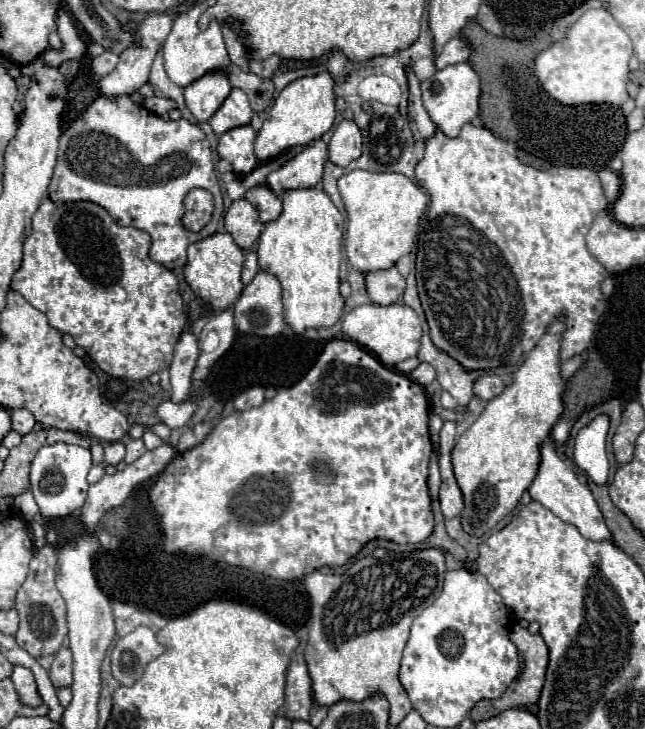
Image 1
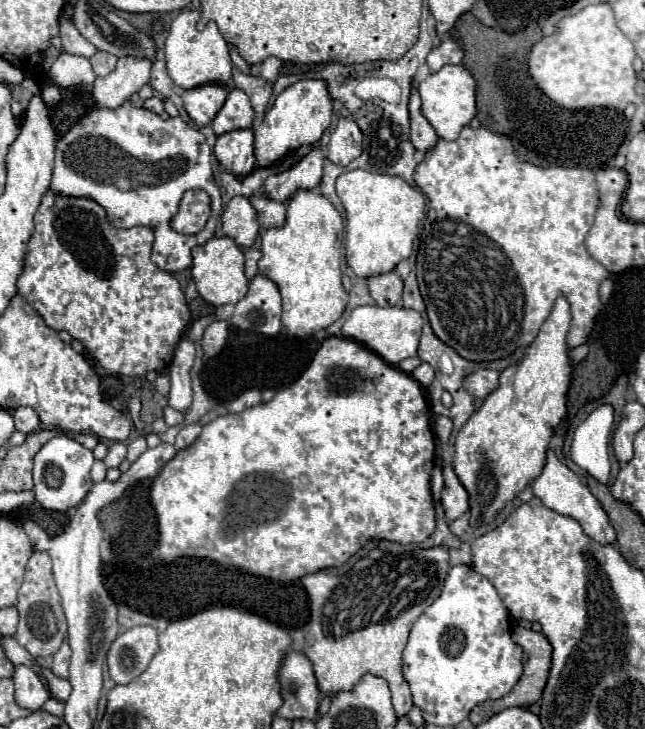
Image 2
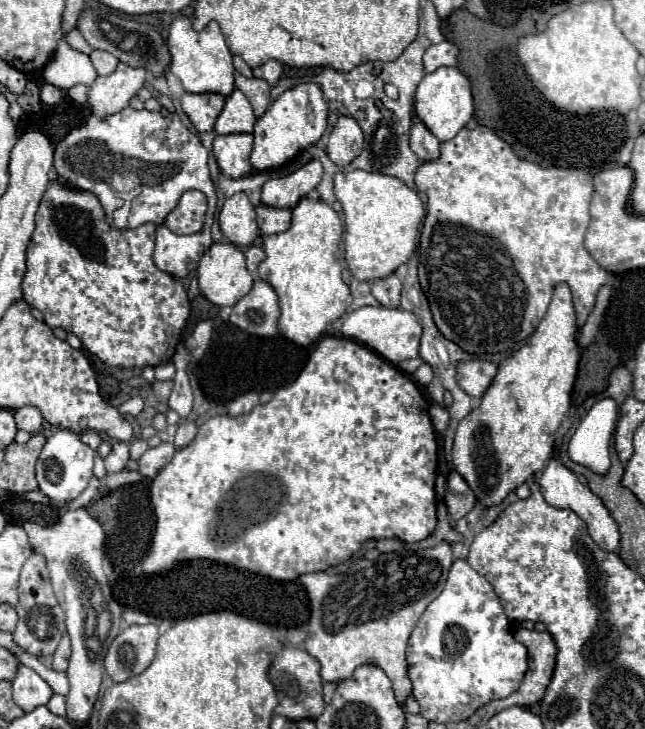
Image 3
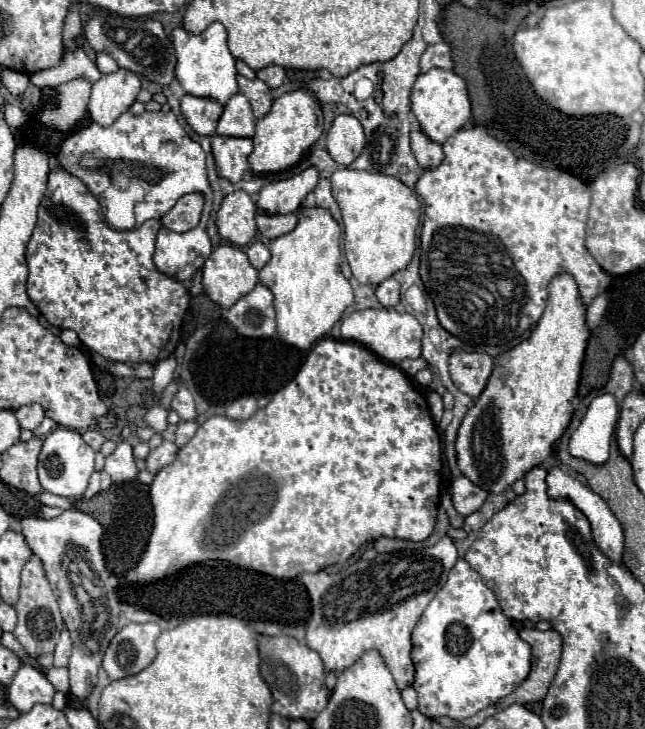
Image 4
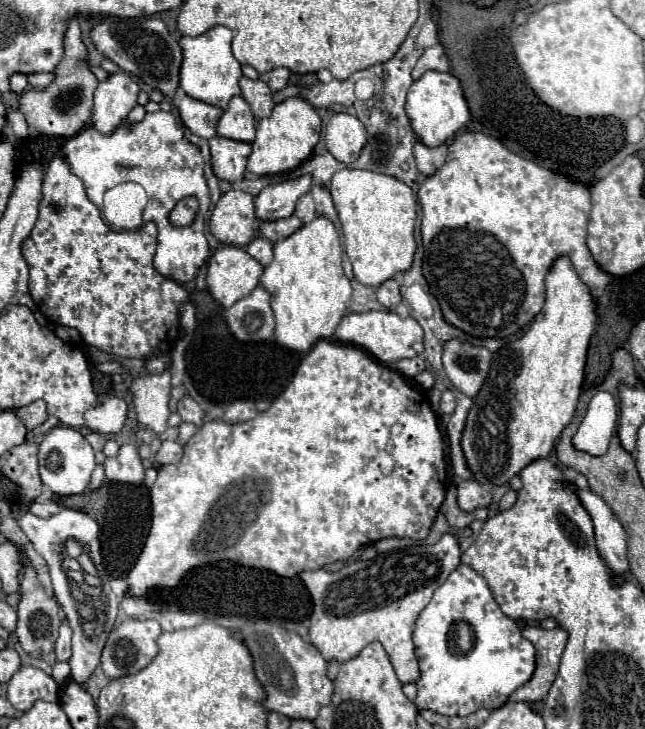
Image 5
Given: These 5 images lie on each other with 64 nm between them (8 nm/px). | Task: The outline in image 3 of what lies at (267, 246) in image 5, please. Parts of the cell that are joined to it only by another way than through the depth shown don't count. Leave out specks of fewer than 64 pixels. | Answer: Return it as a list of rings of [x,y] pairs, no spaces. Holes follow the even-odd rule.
[[[248,246],[246,250],[246,262],[248,262],[248,270],[256,272],[258,264],[266,258],[266,252],[260,246]]]

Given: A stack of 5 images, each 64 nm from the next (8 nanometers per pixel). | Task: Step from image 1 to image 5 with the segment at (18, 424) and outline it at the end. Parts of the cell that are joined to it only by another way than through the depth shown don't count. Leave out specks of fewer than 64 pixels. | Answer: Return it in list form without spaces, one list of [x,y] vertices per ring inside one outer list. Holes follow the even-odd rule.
[[[38,400],[30,406],[24,406],[24,408],[18,408],[16,410],[20,422],[28,428],[28,430],[34,430],[36,426],[44,424],[46,418],[48,418],[48,412],[46,412],[46,402],[44,400]]]

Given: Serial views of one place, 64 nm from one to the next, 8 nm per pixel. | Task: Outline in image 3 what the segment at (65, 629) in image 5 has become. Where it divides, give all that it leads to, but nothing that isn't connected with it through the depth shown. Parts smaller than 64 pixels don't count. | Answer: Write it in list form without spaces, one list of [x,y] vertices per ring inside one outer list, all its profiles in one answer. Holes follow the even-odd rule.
[[[64,634],[54,652],[54,670],[64,672],[68,668],[68,658],[70,658],[70,638],[68,638],[68,634]]]

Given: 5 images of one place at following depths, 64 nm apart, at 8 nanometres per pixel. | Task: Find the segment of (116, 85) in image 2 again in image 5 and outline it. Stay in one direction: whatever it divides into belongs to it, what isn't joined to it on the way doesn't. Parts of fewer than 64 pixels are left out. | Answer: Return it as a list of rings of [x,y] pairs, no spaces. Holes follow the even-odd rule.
[[[126,72],[112,74],[108,80],[100,82],[94,94],[94,128],[100,134],[114,134],[138,104],[138,92],[138,84]]]

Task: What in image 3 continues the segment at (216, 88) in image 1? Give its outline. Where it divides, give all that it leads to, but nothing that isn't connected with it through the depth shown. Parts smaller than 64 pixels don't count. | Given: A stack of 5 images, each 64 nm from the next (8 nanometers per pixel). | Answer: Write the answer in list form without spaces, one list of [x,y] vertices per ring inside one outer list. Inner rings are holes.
[[[184,94],[182,110],[188,114],[198,132],[214,130],[214,122],[224,106],[224,98],[218,94]]]

